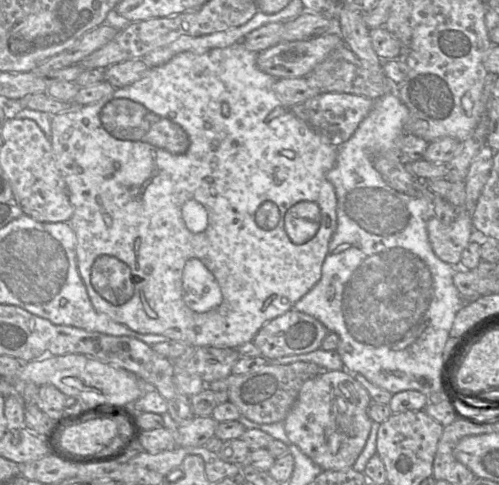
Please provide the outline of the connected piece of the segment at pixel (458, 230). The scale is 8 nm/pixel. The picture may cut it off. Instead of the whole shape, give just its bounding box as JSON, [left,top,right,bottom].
[427,209,477,266]

